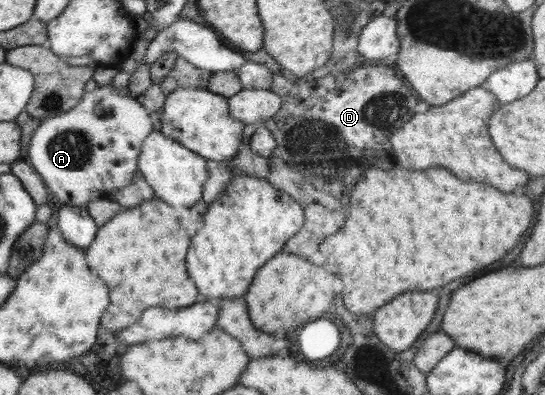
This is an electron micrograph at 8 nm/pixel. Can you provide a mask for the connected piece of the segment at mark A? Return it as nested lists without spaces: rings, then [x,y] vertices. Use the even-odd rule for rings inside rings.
[[[113,84],[105,85],[102,87],[97,87],[94,91],[85,92],[82,96],[81,102],[72,110],[64,112],[54,118],[44,119],[40,126],[36,128],[34,134],[32,135],[31,141],[28,143],[28,163],[33,166],[33,169],[40,174],[44,184],[49,189],[50,195],[55,201],[60,202],[62,205],[72,205],[72,206],[84,206],[87,211],[91,214],[91,217],[95,221],[97,226],[102,226],[110,219],[116,217],[116,215],[124,210],[121,204],[118,201],[112,200],[112,198],[106,197],[110,194],[112,190],[124,188],[128,186],[134,179],[137,174],[139,174],[139,168],[137,165],[140,150],[144,139],[153,131],[154,124],[150,119],[150,111],[147,108],[144,108],[144,105],[138,103],[136,99],[128,95],[128,88],[122,88],[121,90],[115,89]]]

